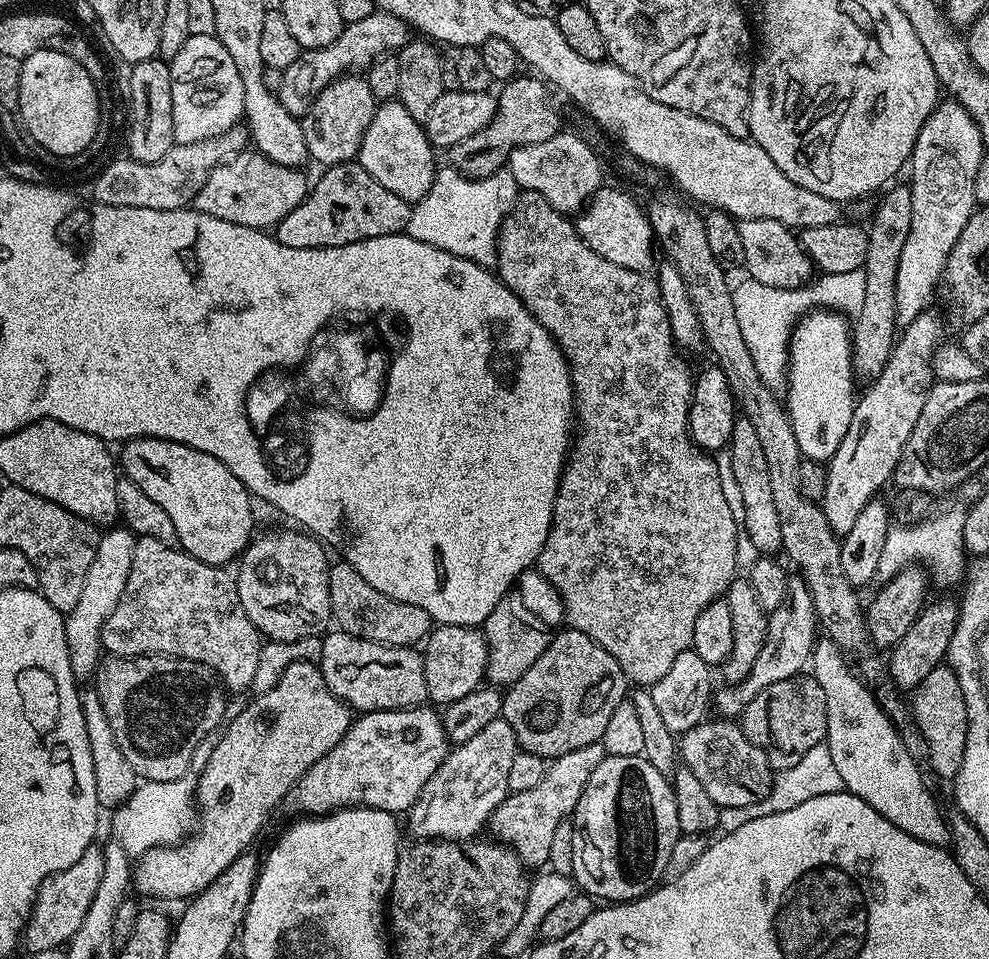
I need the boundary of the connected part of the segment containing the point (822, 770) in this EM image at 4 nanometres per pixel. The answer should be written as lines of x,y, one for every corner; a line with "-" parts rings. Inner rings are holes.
827,743
814,746
814,750
809,750
795,766
781,768
772,777
770,792
762,802
754,806
730,806
720,809
720,827
721,833
733,832
738,830
746,822
754,818
762,818
766,814
782,814
782,810
794,810
801,802
810,802
810,798
822,798
822,794
834,794
835,792
845,791
842,777
838,774
838,769
834,767
834,758
830,758
830,750

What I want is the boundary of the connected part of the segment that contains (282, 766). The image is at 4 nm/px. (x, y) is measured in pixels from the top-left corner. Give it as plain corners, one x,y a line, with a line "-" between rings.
310,660
288,666
273,688
252,699
256,700
248,700
242,712
227,721
226,727
219,733
217,748
195,781
198,827
183,842
175,846
152,848
135,861
134,888
141,892
141,897
161,896
164,900
183,901
213,884
230,866
230,862
253,847
252,839
263,830
272,811
285,803
288,791
298,782
298,778
302,778
302,774
306,774
306,770
310,770
318,758
326,758
326,754
330,754
330,750
342,742
354,719
353,709
328,689
326,678

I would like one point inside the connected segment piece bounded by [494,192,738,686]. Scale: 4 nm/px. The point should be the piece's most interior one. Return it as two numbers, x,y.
642,540

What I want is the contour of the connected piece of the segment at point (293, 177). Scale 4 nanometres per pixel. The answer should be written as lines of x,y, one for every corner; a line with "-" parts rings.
238,152
210,170
206,182
202,182
202,190
198,190
193,198
191,207
197,208
202,214
222,218
222,222
268,230
308,197
310,180
304,174
299,168
287,168
270,162
270,158
261,152

